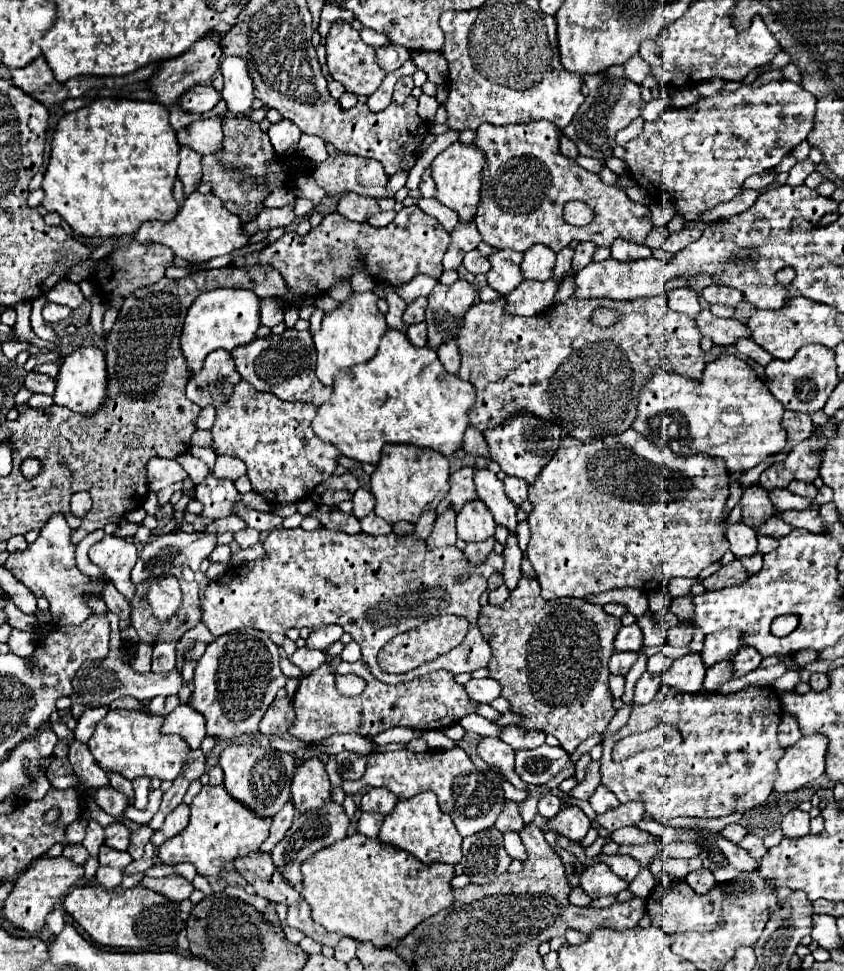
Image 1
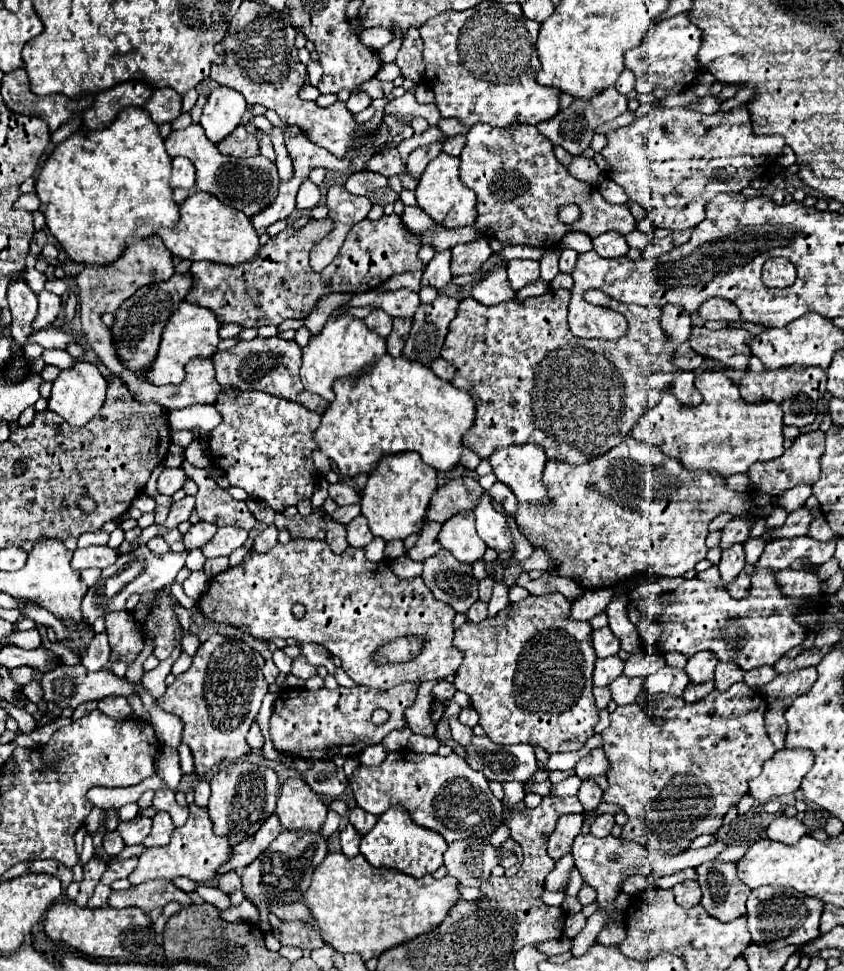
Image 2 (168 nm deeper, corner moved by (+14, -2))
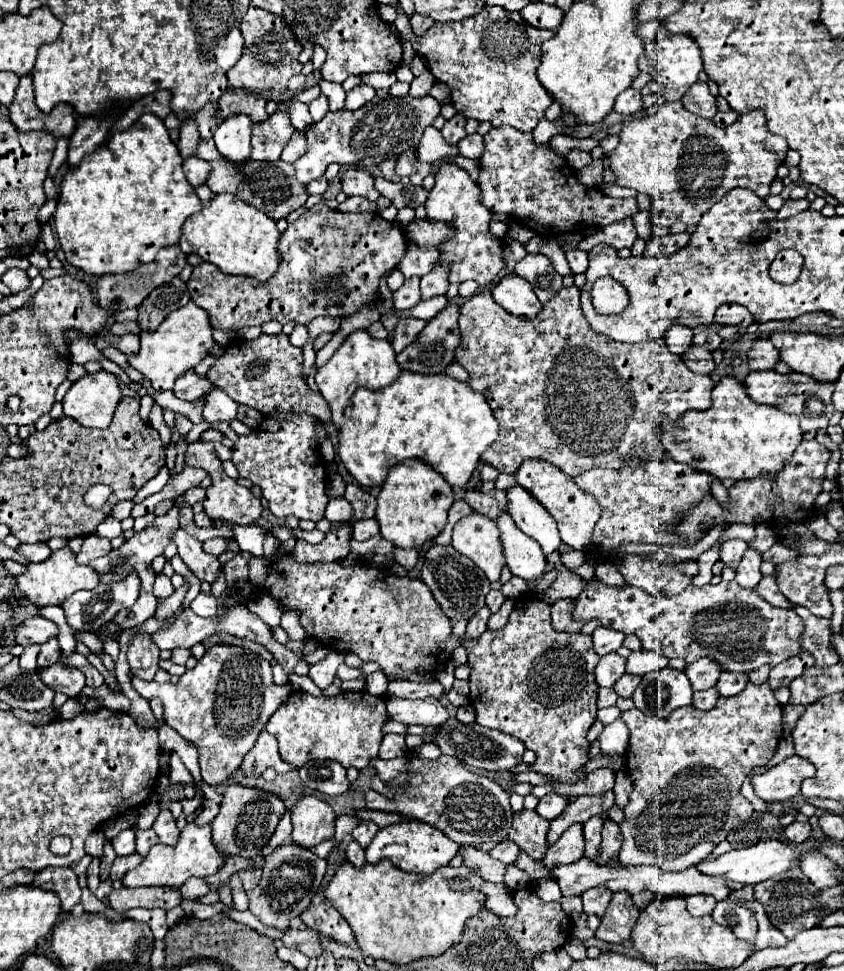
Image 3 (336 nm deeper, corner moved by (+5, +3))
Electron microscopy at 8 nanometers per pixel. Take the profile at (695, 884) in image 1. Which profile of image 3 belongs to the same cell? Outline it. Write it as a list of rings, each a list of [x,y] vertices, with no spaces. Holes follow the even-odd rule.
[[[703,893],[689,895],[689,897],[685,897],[685,901],[687,901],[687,911],[689,911],[691,915],[695,915],[695,917],[699,917],[699,915],[709,915],[709,913],[713,911],[715,903],[717,903],[711,895],[703,895]]]

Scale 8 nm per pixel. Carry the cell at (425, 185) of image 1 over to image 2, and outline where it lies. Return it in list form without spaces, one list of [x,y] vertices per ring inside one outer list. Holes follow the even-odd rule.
[[[434,142],[434,144],[420,146],[420,148],[412,150],[410,156],[408,156],[408,170],[412,172],[412,176],[420,178],[420,174],[428,166],[428,162],[434,160],[440,152],[442,152],[442,142]]]

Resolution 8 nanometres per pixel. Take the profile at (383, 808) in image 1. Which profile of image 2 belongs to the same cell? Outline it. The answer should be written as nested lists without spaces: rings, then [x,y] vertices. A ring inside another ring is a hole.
[[[352,808],[350,810],[350,824],[360,832],[360,836],[364,836],[366,832],[370,832],[372,828],[374,828],[374,824],[376,824],[376,816],[374,814],[370,814],[370,812],[364,812],[362,808]]]

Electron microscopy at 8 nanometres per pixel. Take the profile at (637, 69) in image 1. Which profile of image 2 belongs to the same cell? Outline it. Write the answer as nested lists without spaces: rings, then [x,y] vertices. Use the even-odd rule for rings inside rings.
[[[624,70],[618,78],[618,82],[614,84],[614,88],[620,92],[620,94],[628,94],[632,88],[634,88],[634,74],[630,70]]]

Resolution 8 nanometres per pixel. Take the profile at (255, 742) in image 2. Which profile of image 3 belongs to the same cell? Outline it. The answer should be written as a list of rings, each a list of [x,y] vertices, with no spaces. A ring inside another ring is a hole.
[[[263,731],[255,743],[255,747],[245,755],[241,769],[247,775],[261,775],[267,767],[273,767],[277,773],[287,773],[293,769],[293,765],[287,765],[287,761],[281,759],[277,751],[277,739]]]

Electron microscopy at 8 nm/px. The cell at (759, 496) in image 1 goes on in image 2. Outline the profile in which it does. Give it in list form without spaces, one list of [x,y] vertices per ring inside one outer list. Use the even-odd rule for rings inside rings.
[[[736,516],[728,522],[728,526],[722,530],[722,542],[720,542],[720,550],[726,550],[734,544],[742,544],[744,540],[750,538],[750,524],[748,524],[748,518],[742,518],[742,516]]]

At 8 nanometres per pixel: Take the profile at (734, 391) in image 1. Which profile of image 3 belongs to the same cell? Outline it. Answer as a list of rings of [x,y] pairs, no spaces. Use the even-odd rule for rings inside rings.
[[[735,377],[719,379],[719,383],[713,389],[713,405],[707,411],[687,411],[679,417],[679,421],[661,423],[659,427],[663,433],[665,449],[669,451],[669,455],[675,461],[683,461],[683,463],[691,465],[693,469],[707,471],[707,473],[715,475],[717,479],[731,477],[735,481],[751,479],[751,477],[757,477],[759,473],[777,473],[779,467],[783,467],[783,463],[793,455],[793,451],[801,443],[801,435],[803,435],[803,431],[799,427],[799,419],[795,419],[795,415],[787,415],[775,407],[755,403],[747,395],[745,385],[739,383]]]

